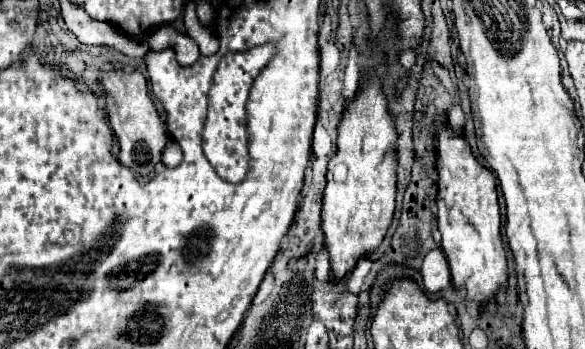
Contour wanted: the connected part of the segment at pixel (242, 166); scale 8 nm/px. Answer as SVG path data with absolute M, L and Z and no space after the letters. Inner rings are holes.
M272 44L256 46L246 52L230 52L220 60L218 70L214 74L202 142L206 158L216 168L218 176L228 182L242 182L248 174L250 156L248 156L248 134L246 134L246 100L256 76L268 64L274 52L276 50Z

